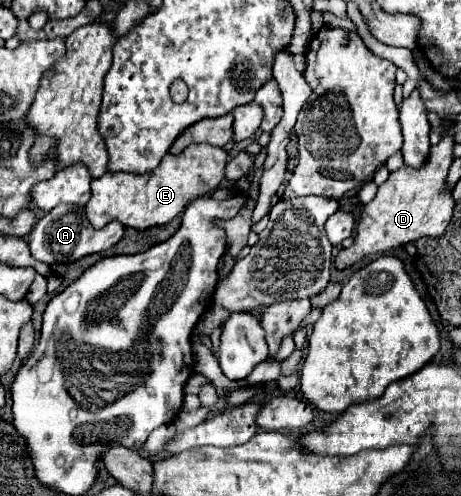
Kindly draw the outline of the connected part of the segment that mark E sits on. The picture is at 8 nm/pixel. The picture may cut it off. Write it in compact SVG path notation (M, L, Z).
M191 144L177 156L167 154L161 160L161 164L153 172L147 172L145 176L129 176L127 172L123 172L123 174L121 172L105 172L103 176L93 178L93 192L91 192L89 202L85 204L87 218L95 228L103 228L111 220L119 220L123 226L131 226L135 230L163 226L163 224L171 222L177 214L181 214L191 200L195 200L207 192L213 192L221 184L221 180L225 178L227 158L229 158L229 154L225 148L217 148L217 146L209 146L209 144Z

